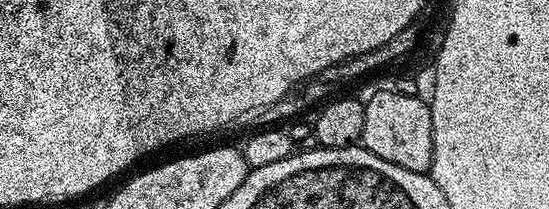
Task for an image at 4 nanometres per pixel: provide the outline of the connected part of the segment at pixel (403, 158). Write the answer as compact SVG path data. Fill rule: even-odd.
M373 90L364 103L364 124L360 138L370 153L402 165L402 169L431 172L434 141L432 140L432 108L421 100L419 94L404 96L402 93Z

